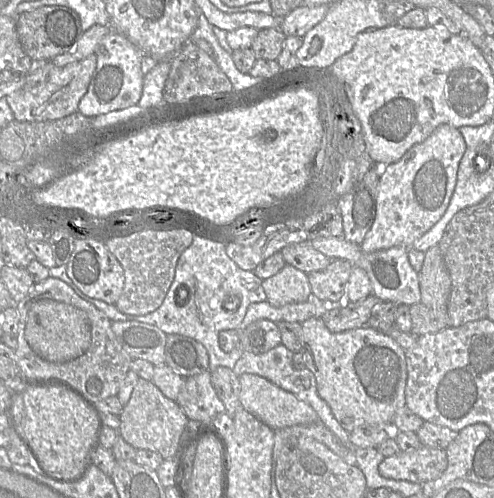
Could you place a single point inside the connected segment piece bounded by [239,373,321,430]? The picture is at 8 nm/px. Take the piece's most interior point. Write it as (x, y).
(275, 407)

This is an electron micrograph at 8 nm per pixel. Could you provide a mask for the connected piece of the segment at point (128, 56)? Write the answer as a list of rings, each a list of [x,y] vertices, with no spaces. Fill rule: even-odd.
[[[111,31],[100,41],[95,54],[97,66],[87,92],[79,102],[78,111],[87,117],[95,117],[137,105],[144,82],[141,69],[143,53],[122,33]]]

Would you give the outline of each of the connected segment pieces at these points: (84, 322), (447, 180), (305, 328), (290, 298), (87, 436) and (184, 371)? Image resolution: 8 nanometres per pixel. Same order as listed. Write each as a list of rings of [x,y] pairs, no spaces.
[[[50,299],[39,300],[28,312],[25,338],[42,359],[53,363],[69,362],[83,355],[90,347],[90,320],[83,311],[69,304]]]
[[[441,124],[423,142],[411,147],[397,162],[386,166],[378,183],[376,216],[363,242],[363,252],[394,246],[412,247],[443,216],[453,195],[466,142],[459,129]]]
[[[319,316],[305,320],[301,325],[305,366],[314,374],[319,396],[329,405],[339,424],[349,433],[362,425],[391,426],[396,412],[406,406],[405,350],[386,332],[368,326],[333,333]]]
[[[286,264],[277,274],[262,282],[266,301],[274,307],[306,302],[312,298],[308,274]]]
[[[32,387],[24,393],[23,398],[14,397],[13,416],[18,431],[35,451],[40,469],[46,473],[46,476],[76,480],[83,475],[88,449],[97,427],[97,418],[94,411],[82,400],[62,387]]]
[[[169,334],[165,345],[165,363],[183,378],[209,370],[206,348],[193,338]]]

